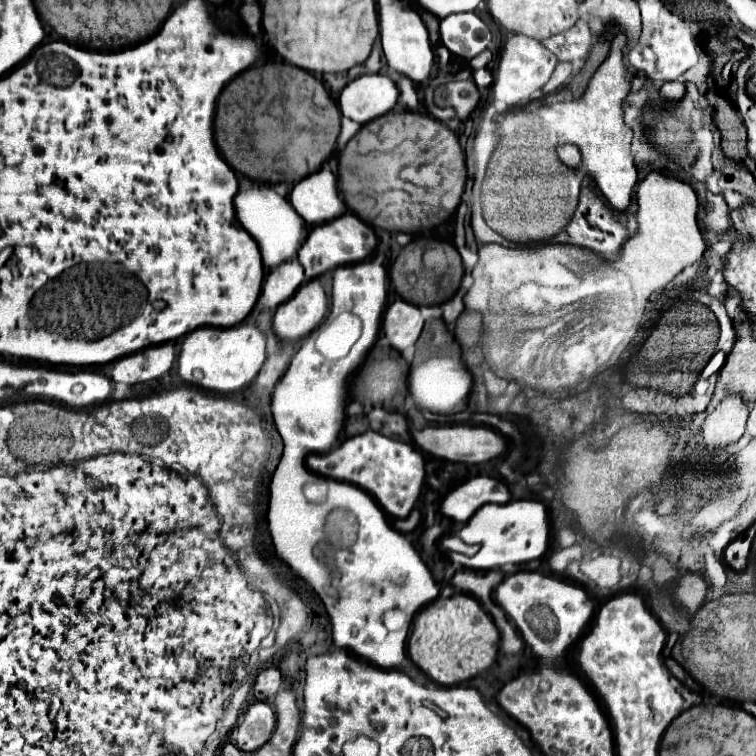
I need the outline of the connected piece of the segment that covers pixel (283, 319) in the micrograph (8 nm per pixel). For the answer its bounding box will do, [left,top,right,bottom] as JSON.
[273,280,327,342]

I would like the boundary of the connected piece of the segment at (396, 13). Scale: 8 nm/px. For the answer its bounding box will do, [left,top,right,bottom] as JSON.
[379,4,435,84]

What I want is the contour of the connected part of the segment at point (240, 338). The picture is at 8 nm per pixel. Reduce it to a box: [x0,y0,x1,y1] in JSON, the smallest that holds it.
[177,322,265,394]

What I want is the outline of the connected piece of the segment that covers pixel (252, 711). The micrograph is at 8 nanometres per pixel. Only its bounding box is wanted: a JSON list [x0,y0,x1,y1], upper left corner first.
[235,702,275,752]

